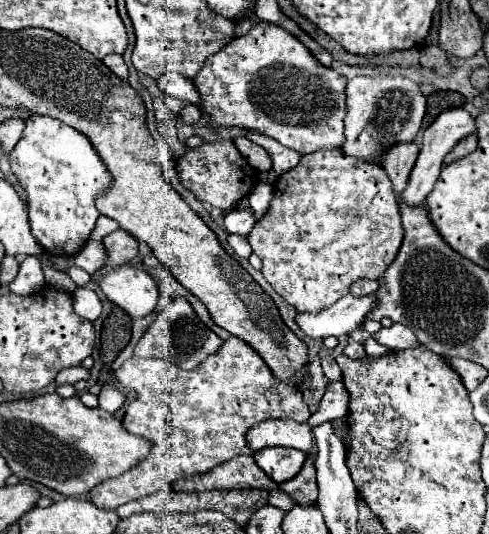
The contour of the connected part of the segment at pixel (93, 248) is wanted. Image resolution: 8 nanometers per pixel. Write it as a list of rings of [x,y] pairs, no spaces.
[[[88,241],[86,247],[84,247],[80,253],[76,253],[74,257],[52,257],[52,255],[48,255],[48,253],[44,253],[44,255],[52,261],[52,265],[54,265],[58,271],[64,271],[64,269],[70,267],[70,265],[78,265],[78,267],[82,267],[84,271],[88,271],[90,275],[94,275],[94,273],[98,273],[98,271],[104,267],[104,263],[106,263],[106,249],[104,249],[104,243],[102,243],[102,241]]]

